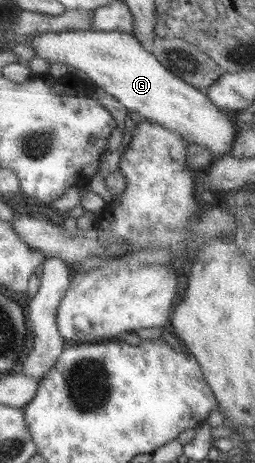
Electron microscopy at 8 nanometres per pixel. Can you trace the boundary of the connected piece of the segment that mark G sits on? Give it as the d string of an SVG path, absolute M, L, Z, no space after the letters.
M120 30L47 31L34 34L21 43L29 45L34 50L34 54L47 61L49 65L61 63L82 71L96 87L109 93L124 105L128 113L136 112L146 120L183 135L188 144L201 145L214 158L229 154L237 135L232 115L220 113L206 97L204 90L196 89L176 77L148 51L142 49L132 34Z

